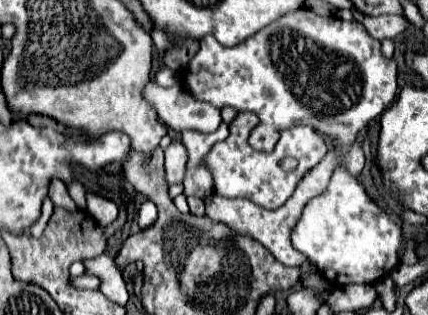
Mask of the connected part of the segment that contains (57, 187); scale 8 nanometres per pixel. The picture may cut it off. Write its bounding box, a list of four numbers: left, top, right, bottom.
[49,179,77,211]

